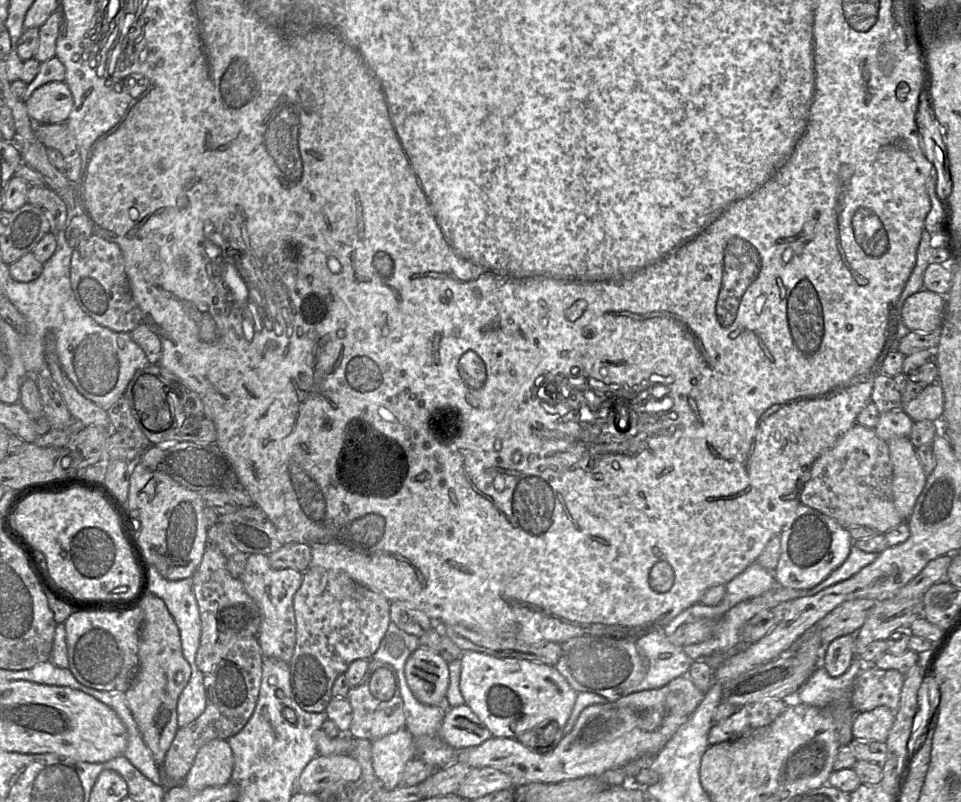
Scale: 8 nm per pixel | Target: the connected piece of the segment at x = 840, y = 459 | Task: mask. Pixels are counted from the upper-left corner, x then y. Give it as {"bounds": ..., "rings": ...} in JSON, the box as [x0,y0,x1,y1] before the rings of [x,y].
{"bounds":[800,424,905,534],"rings":[[[859,424],[853,425],[833,448],[813,463],[810,478],[800,495],[801,504],[830,516],[846,529],[855,526],[869,526],[878,533],[885,534],[905,522],[897,511],[892,498],[892,465],[887,442],[880,439],[874,429]]]}

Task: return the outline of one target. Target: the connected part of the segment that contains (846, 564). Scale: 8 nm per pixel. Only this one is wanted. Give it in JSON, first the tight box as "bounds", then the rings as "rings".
{"bounds":[808,545,877,596],"rings":[[[852,545],[847,559],[823,581],[809,589],[808,596],[813,596],[836,583],[849,579],[862,568],[871,564],[877,556],[876,553],[863,552]]]}

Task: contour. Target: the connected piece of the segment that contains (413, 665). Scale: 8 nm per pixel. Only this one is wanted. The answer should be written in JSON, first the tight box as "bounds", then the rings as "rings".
{"bounds":[404,648,449,706],"rings":[[[417,648],[408,657],[404,674],[410,691],[420,703],[438,706],[446,698],[449,667],[437,651]]]}

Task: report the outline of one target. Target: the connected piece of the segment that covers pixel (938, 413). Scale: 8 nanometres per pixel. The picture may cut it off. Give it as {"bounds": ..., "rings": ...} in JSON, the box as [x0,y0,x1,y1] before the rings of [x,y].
{"bounds":[901,382,944,424],"rings":[[[938,382],[923,387],[921,393],[903,404],[901,409],[914,422],[927,420],[941,424],[944,413],[943,389]]]}

